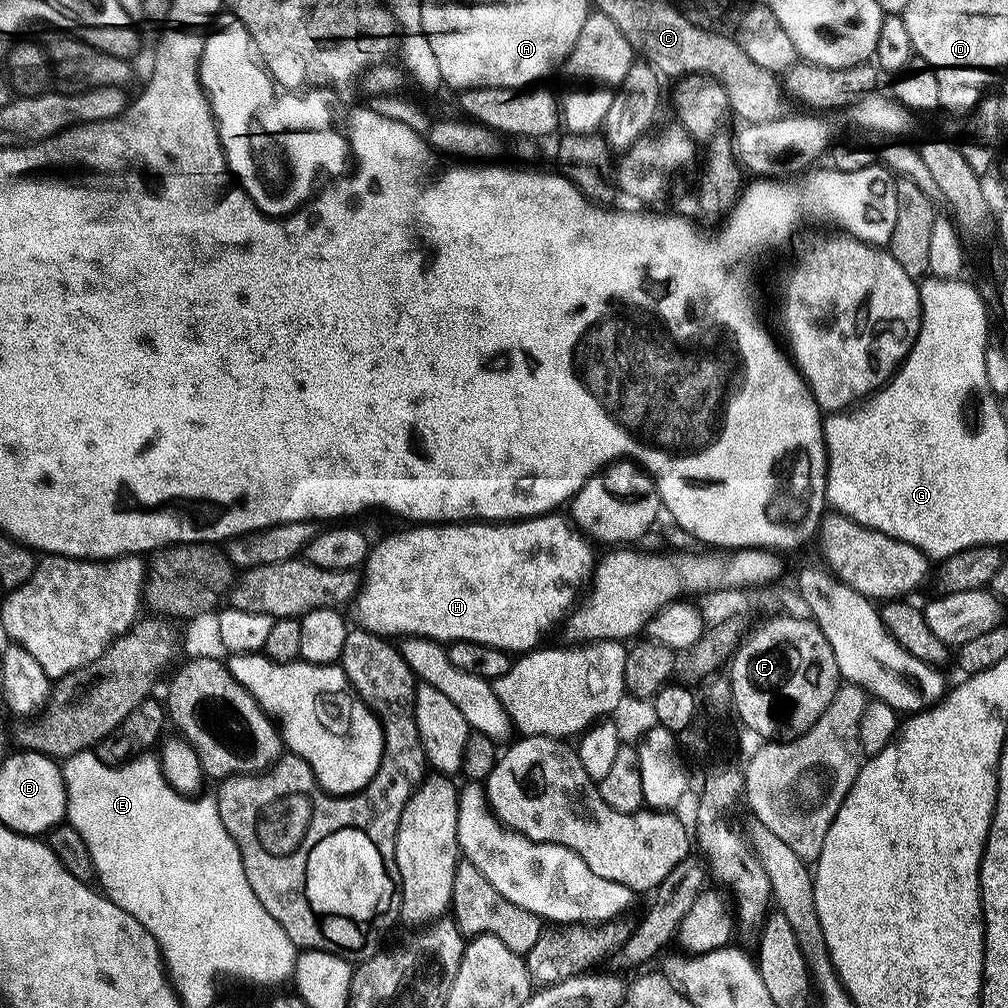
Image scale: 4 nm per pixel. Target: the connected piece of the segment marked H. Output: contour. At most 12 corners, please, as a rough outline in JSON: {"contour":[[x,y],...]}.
{"contour":[[560,514],[371,549],[359,627],[537,651],[596,575]]}

